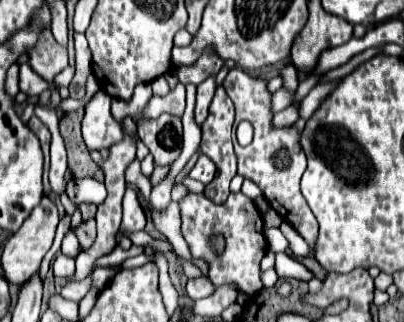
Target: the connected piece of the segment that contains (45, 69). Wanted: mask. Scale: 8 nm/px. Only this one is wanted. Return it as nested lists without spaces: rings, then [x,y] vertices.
[[[45,30],[35,48],[29,50],[29,64],[31,68],[43,76],[45,80],[53,80],[65,66],[67,66],[67,48],[61,48],[55,40],[51,30]]]

